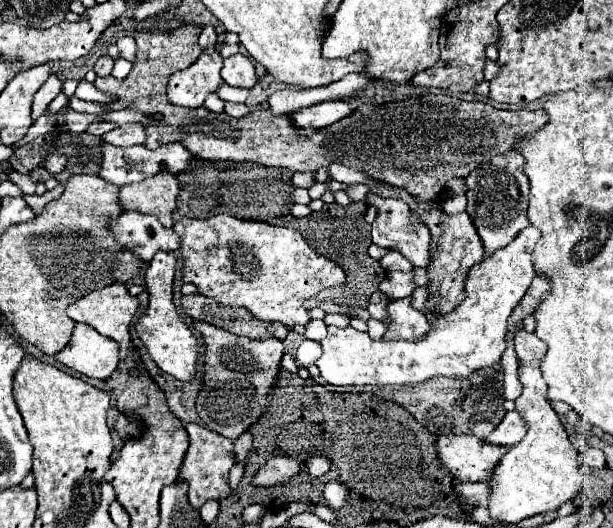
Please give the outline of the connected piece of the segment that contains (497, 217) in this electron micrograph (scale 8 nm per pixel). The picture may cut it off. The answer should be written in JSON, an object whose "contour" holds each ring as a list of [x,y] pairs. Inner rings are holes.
{"contour":[[[507,153],[503,157],[495,157],[489,163],[477,167],[469,177],[469,193],[467,193],[467,213],[481,237],[485,247],[485,255],[493,255],[497,249],[503,249],[517,237],[521,229],[529,225],[527,205],[529,205],[529,181],[525,175],[525,157],[521,153]]]}

